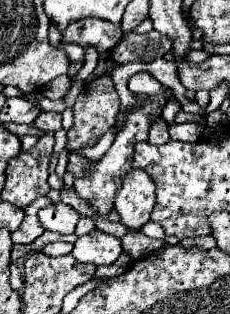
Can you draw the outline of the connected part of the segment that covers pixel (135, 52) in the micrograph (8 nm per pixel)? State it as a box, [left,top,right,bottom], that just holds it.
[110,30,172,63]

